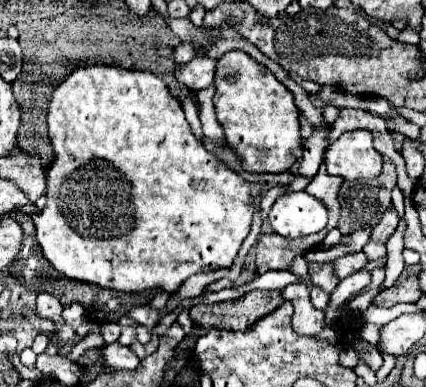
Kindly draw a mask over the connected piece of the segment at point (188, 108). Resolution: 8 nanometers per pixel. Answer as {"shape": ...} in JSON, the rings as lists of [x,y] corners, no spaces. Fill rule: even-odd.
{"shape":[[[184,98],[182,106],[184,106],[186,120],[188,120],[188,122],[190,122],[190,126],[192,126],[194,136],[196,136],[198,140],[206,142],[206,138],[204,138],[204,134],[202,134],[202,124],[200,124],[200,120],[198,120],[198,106],[196,106],[196,102],[194,102],[194,100],[190,100],[190,98]]]}

